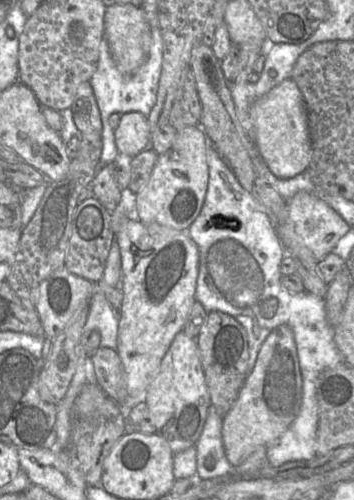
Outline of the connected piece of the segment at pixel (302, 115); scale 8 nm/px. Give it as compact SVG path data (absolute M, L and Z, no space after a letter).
M292 79L284 80L257 99L250 108L254 143L270 171L280 179L290 179L308 170L312 156L307 111L303 96Z

